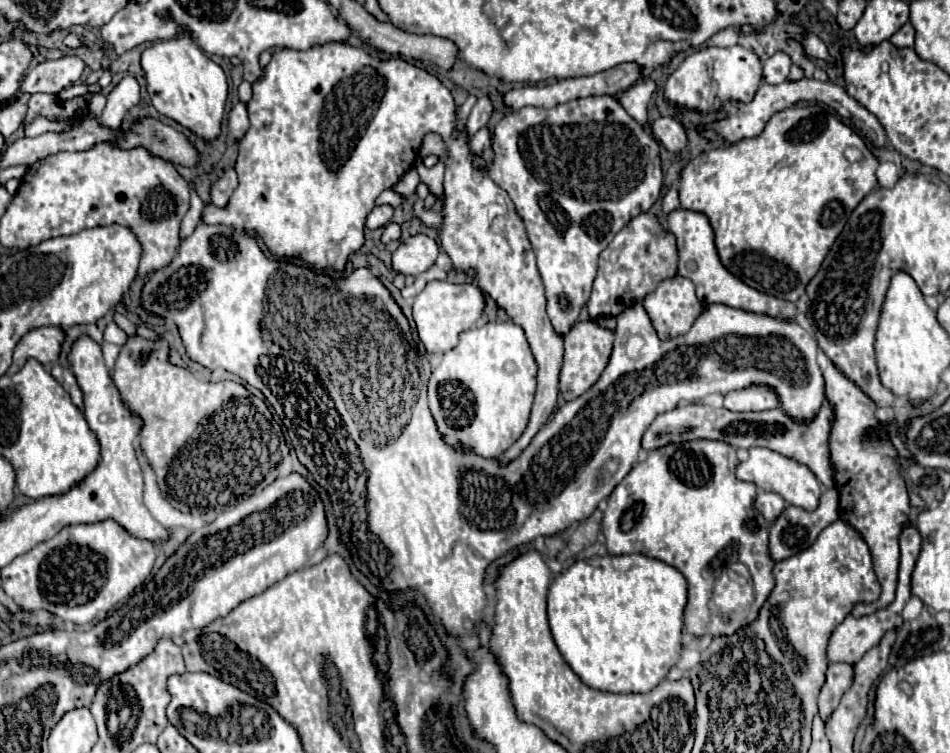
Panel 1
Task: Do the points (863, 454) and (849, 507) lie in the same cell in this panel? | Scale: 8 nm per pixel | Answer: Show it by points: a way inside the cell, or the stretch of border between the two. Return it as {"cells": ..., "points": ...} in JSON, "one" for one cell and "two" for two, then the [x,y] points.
{"cells":"one","points":[[854,476],[850,488],[845,497]]}

